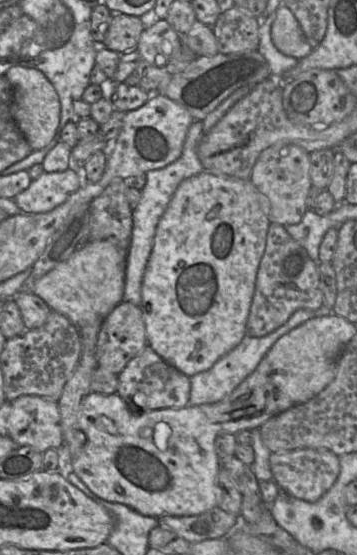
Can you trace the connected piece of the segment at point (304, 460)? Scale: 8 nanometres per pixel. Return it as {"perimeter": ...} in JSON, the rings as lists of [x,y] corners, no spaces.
{"perimeter":[[[302,448],[271,452],[269,463],[273,480],[281,491],[308,502],[316,502],[324,495],[340,473],[339,456],[328,449]]]}

